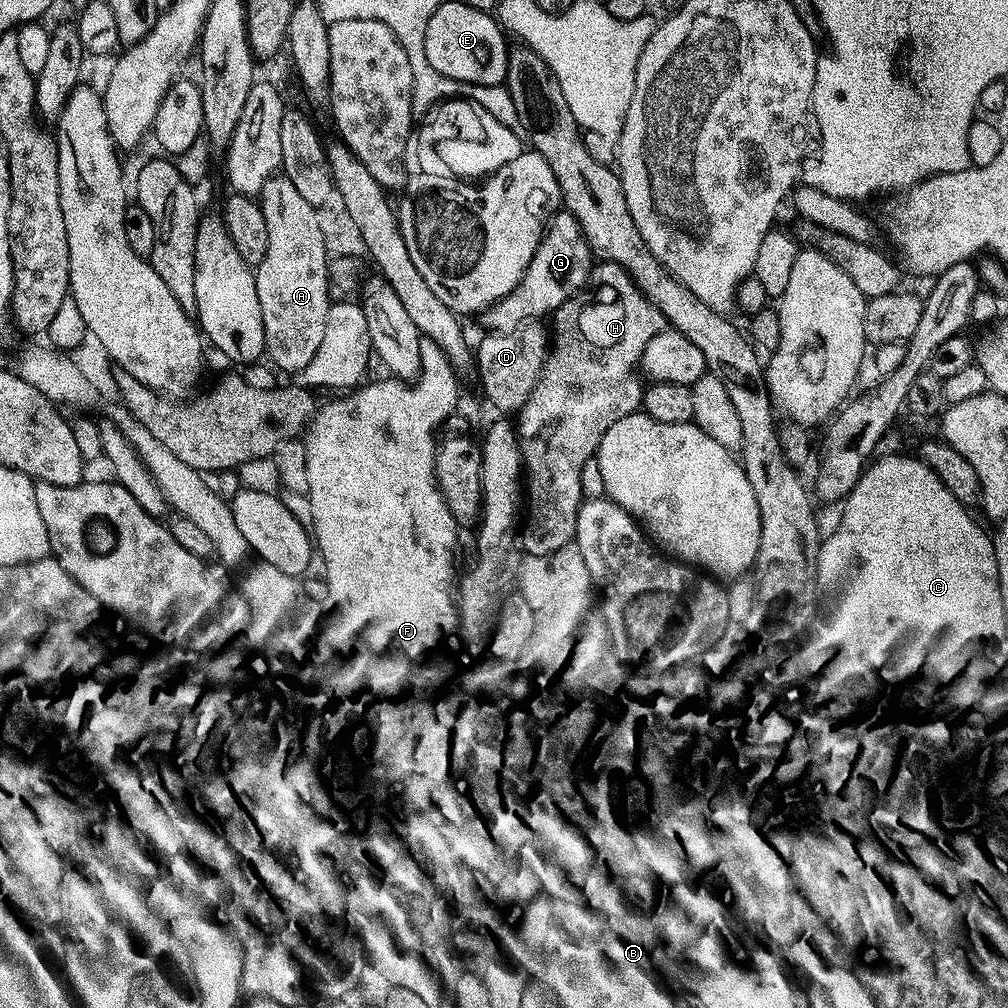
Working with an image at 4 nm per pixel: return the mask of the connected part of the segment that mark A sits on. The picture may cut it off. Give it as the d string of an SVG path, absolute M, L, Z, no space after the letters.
M283 174L271 176L258 194L262 218L266 222L266 250L260 264L255 265L258 306L262 306L264 327L264 350L267 359L272 359L284 372L298 374L314 358L322 334L326 330L328 313L328 240L324 237L324 224L320 221L317 205L306 202L294 187L294 182Z

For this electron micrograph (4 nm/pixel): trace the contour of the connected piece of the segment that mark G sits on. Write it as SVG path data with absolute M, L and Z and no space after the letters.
M560 210L557 216L551 217L538 250L534 250L534 258L518 286L514 286L510 294L484 309L482 319L485 329L488 332L509 332L522 322L556 313L562 302L576 295L588 283L593 267L594 253L580 228L580 223L576 221L572 212Z

